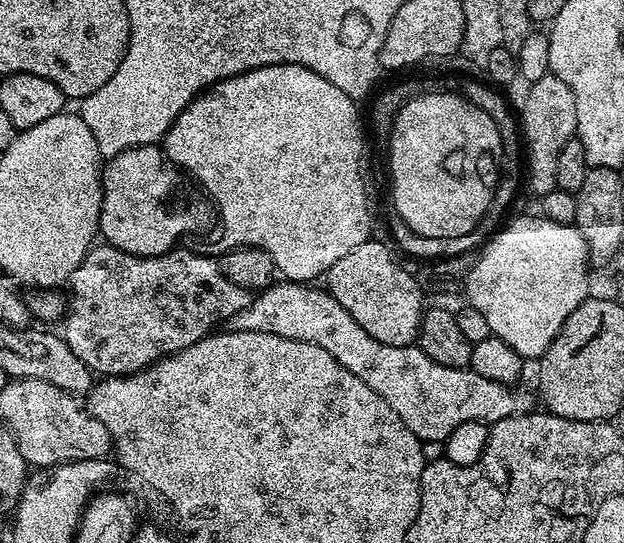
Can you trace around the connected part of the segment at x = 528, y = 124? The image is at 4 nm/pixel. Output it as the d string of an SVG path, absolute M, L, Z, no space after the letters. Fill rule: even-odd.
M555 75L540 77L540 81L529 84L525 88L526 96L522 99L522 115L520 111L520 135L524 140L524 179L530 182L530 187L538 197L547 195L557 188L556 161L560 158L560 149L572 138L575 138L578 126L576 125L576 97L572 97L572 89L560 81Z

